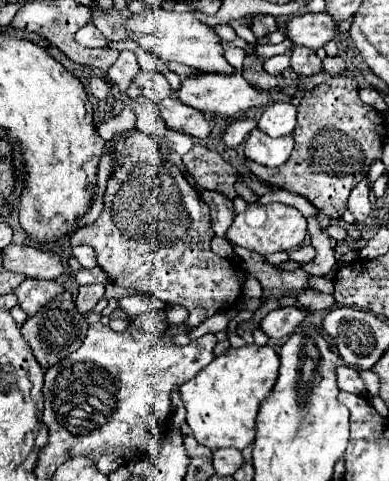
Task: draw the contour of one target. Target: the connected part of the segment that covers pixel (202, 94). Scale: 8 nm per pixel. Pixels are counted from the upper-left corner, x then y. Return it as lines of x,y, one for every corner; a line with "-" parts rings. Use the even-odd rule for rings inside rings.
230,47
225,51
225,56
232,56
234,58
234,66
236,65
235,73
231,75
221,75
221,73
207,73
207,75
195,75
195,77
187,77
183,79
181,89
177,91
177,99
185,105
191,105
203,113
217,113
217,115
235,115
239,111
251,109
251,107
263,107
263,105
271,105
275,101
289,101
291,95
283,93
283,91
259,91
257,87
249,85
243,79
243,61
246,57
243,48
-
238,56
241,56
239,59

